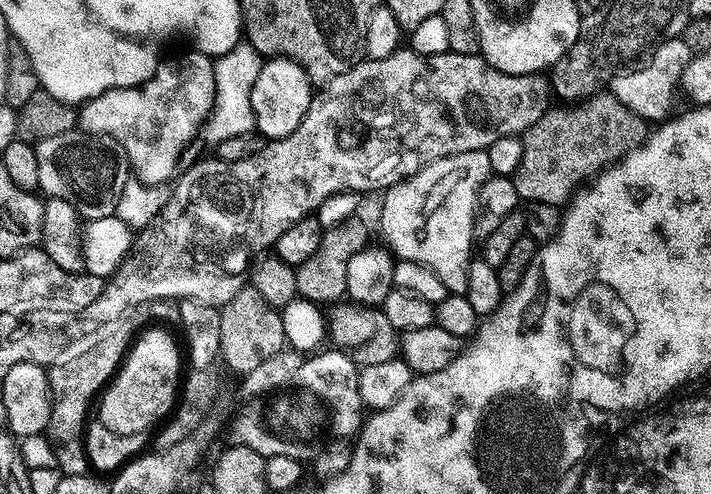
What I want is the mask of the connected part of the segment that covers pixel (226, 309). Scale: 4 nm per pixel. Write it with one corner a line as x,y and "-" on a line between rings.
245,286
238,294
234,294
234,298
230,298
230,302
223,304
220,308
220,325
220,356
239,374
247,374
272,355
285,351
283,315
271,308
266,298
262,298
262,294
250,286

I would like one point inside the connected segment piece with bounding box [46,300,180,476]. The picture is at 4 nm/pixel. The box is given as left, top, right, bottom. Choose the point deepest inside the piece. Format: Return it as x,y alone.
83,374

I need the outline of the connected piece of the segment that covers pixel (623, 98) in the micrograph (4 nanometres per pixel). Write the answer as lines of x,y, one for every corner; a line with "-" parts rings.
683,38
664,40
651,49
648,64
636,68
633,72
621,71
612,77
610,92
615,95
623,106
629,107
636,115
647,122
663,122
673,115
672,107
676,104
676,92
681,91
680,80
683,78
686,66
694,55

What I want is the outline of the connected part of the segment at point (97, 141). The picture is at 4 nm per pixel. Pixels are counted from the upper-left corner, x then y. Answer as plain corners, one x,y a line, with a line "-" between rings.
73,130
55,138
37,140
34,147
38,154
39,191
45,197
70,202
85,221
116,215
122,194
130,183
128,156
117,140

